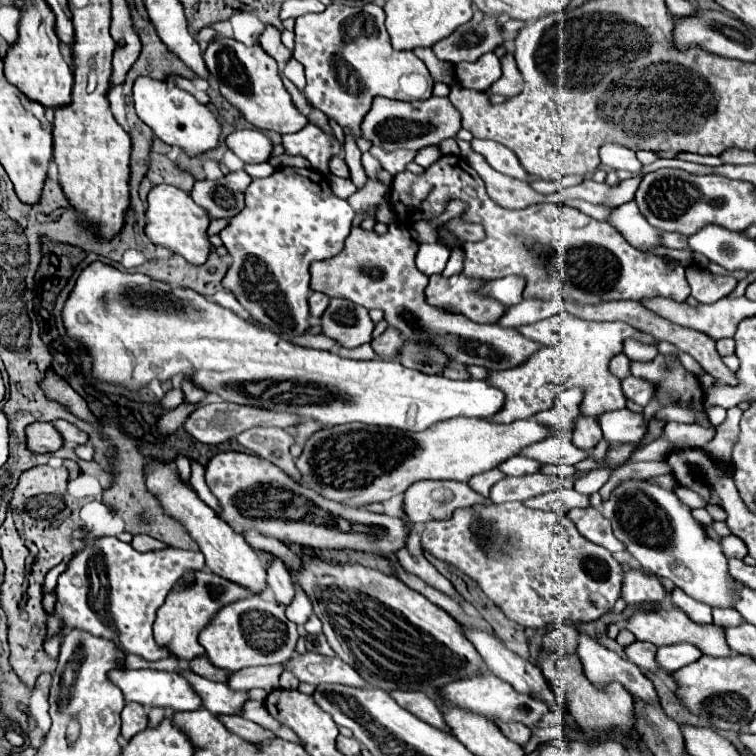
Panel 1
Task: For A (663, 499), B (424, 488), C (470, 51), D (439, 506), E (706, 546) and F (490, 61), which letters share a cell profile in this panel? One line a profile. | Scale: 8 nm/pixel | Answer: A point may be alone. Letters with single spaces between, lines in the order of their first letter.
A E
B D
C
F

